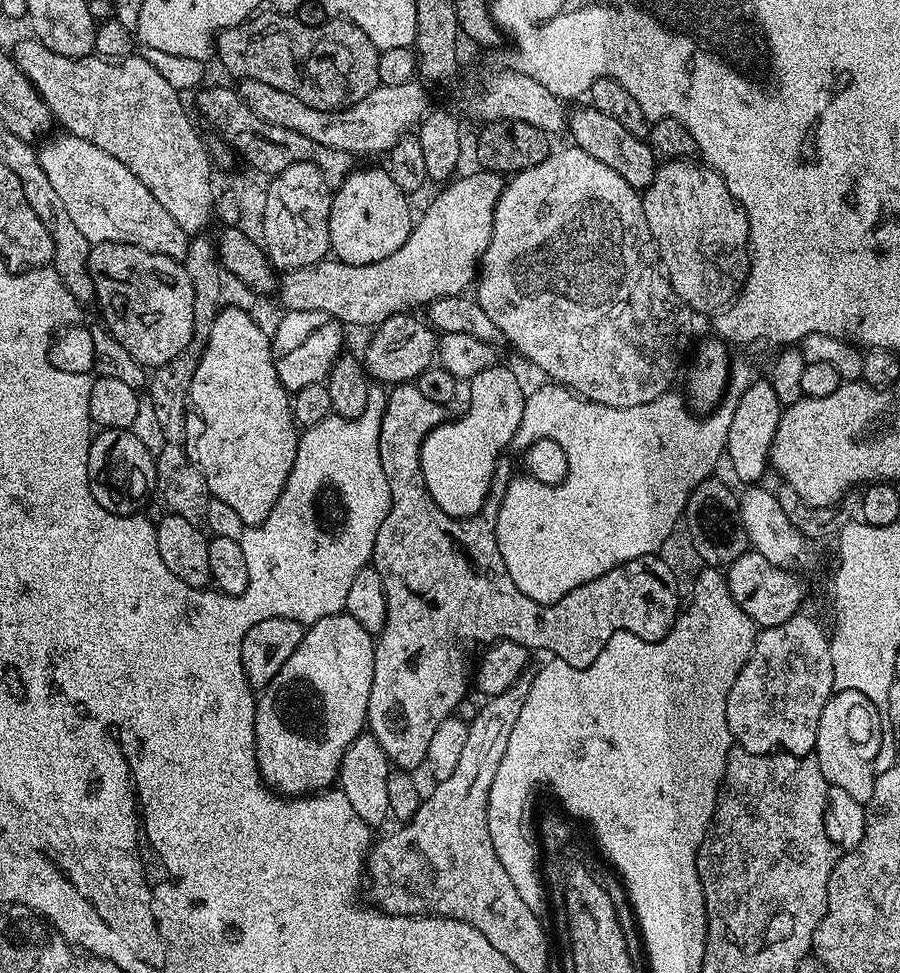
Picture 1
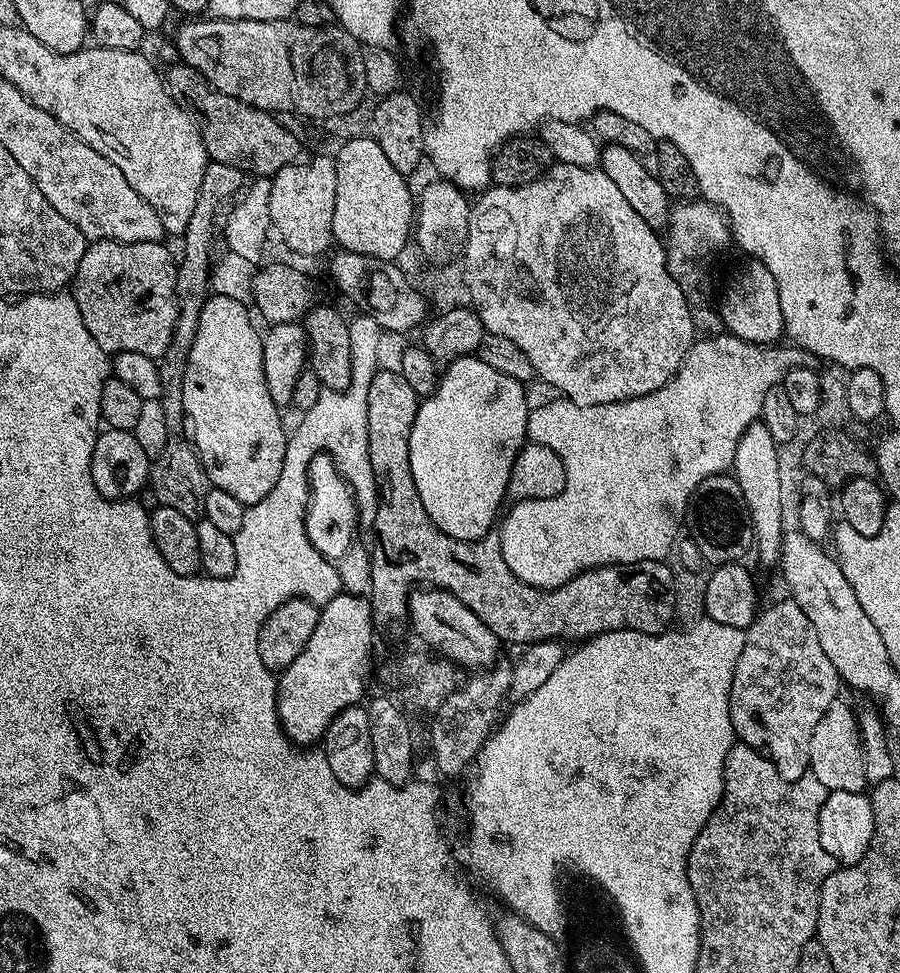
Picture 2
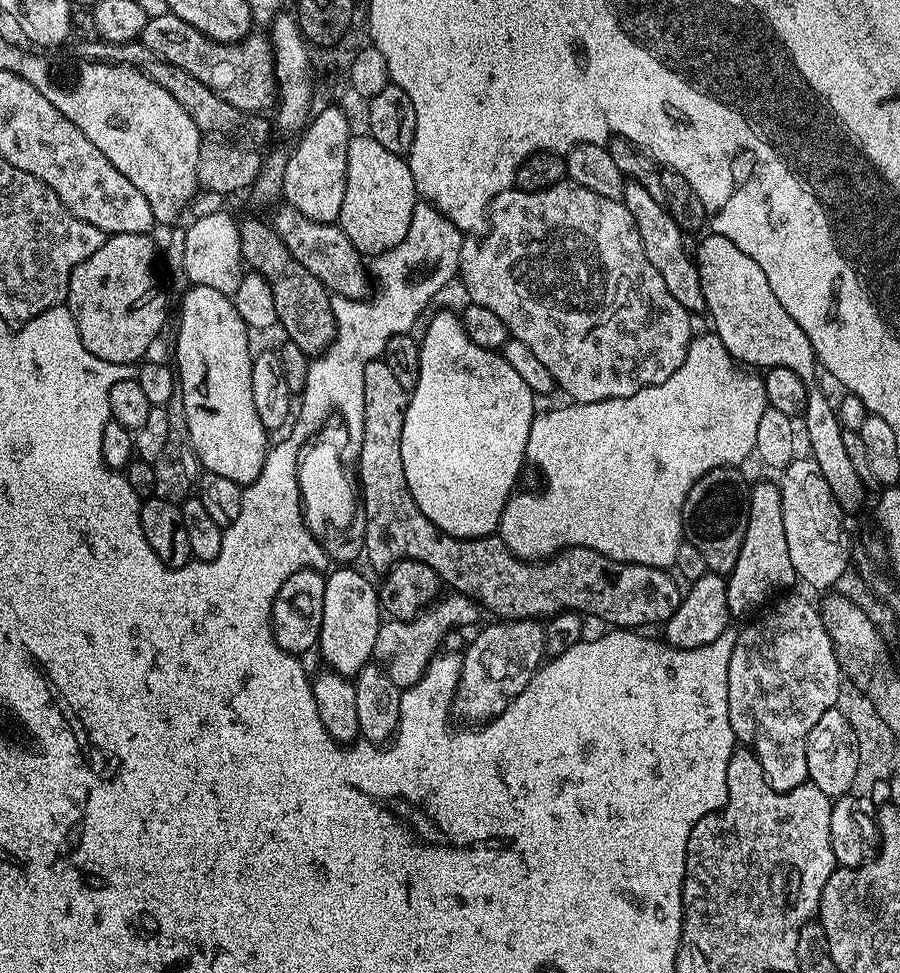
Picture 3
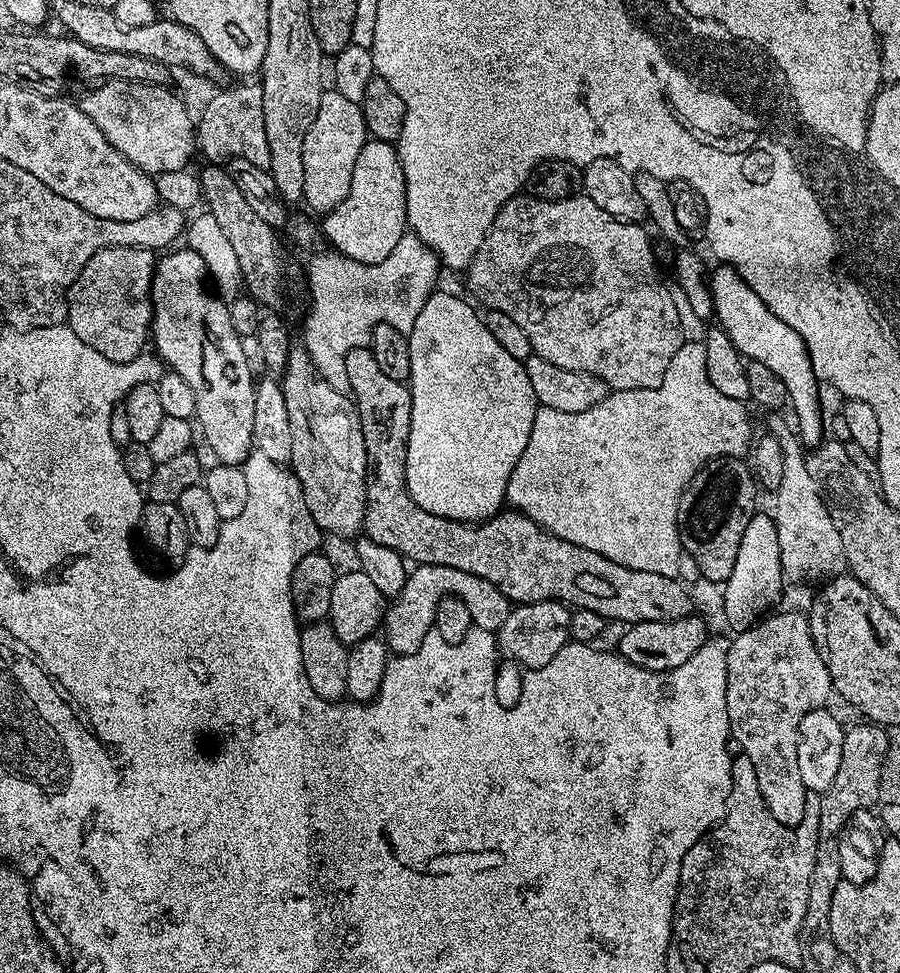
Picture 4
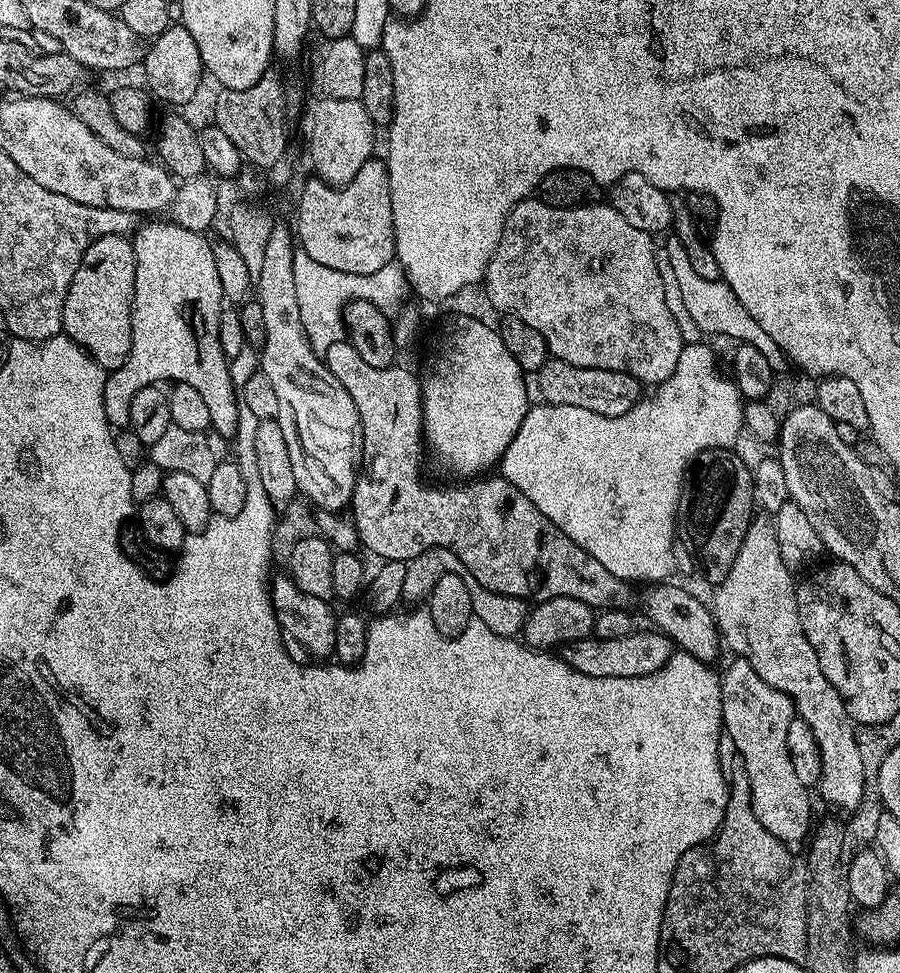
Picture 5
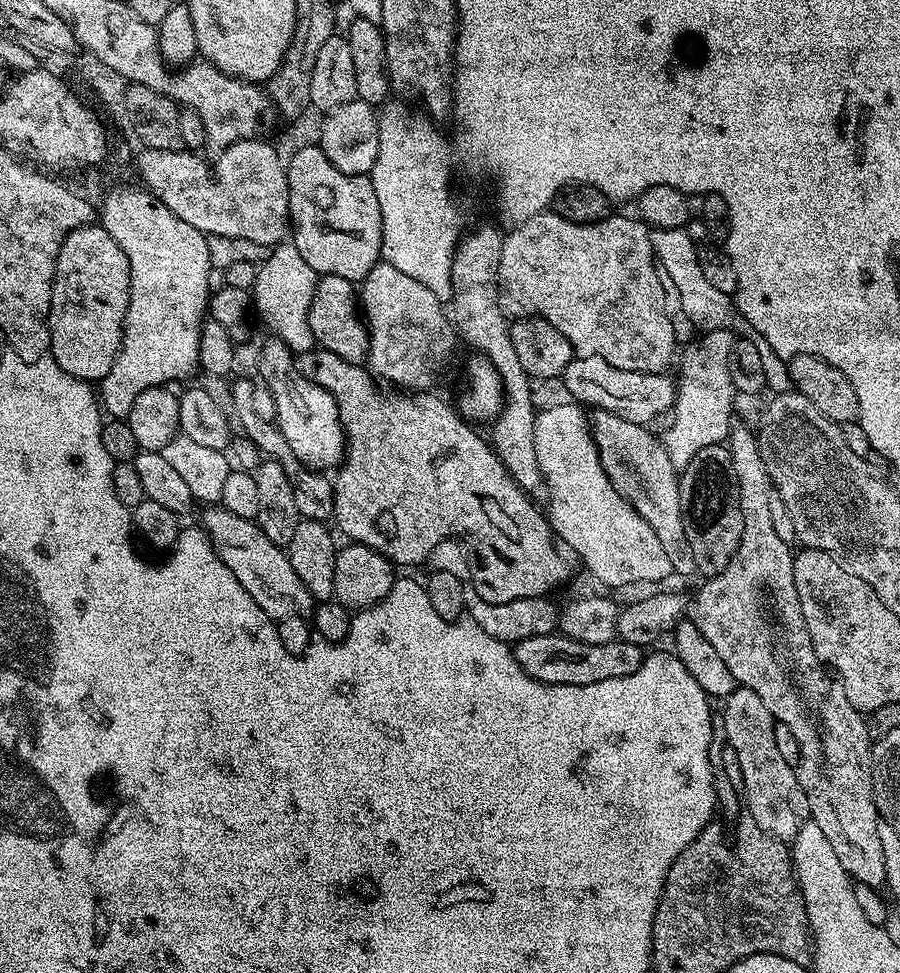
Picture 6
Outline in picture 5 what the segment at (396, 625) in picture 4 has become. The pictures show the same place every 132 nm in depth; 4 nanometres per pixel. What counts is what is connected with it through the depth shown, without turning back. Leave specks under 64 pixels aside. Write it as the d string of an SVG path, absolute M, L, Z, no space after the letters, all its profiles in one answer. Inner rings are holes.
M431 548L426 550L414 557L413 560L407 561L407 566L406 580L402 587L404 591L403 599L405 601L420 599L420 601L423 601L434 590L434 584L438 582L438 578L441 578L444 574L458 574L458 577L466 582L467 589L470 590L470 597L473 603L473 617L479 623L485 624L489 632L502 634L506 638L516 638L523 633L524 623L530 611L529 605L513 596L498 594L494 590L486 590L486 586L482 586L482 582L478 582L478 578L474 578L474 574L470 574L470 570L466 570L466 566L462 566L458 554L454 554L448 548Z

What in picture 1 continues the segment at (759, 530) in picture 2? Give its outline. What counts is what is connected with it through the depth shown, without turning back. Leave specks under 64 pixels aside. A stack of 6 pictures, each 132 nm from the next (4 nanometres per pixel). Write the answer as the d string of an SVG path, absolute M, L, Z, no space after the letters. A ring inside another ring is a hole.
M757 379L745 392L736 396L736 405L734 406L734 418L730 422L730 434L728 435L728 447L726 449L726 460L732 463L732 472L743 483L748 486L755 485L764 476L764 471L769 471L770 457L772 454L772 443L774 442L774 434L778 430L778 422L780 421L780 413L782 405L778 400L777 394L774 392L774 386L769 384L767 379Z

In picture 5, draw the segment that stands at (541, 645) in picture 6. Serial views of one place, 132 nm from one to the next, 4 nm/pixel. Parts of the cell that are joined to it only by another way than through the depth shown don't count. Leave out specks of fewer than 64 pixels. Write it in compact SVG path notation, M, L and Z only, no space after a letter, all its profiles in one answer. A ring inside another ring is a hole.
M633 630L626 638L585 638L563 645L562 659L590 678L638 678L654 674L672 657L674 645L662 632Z

